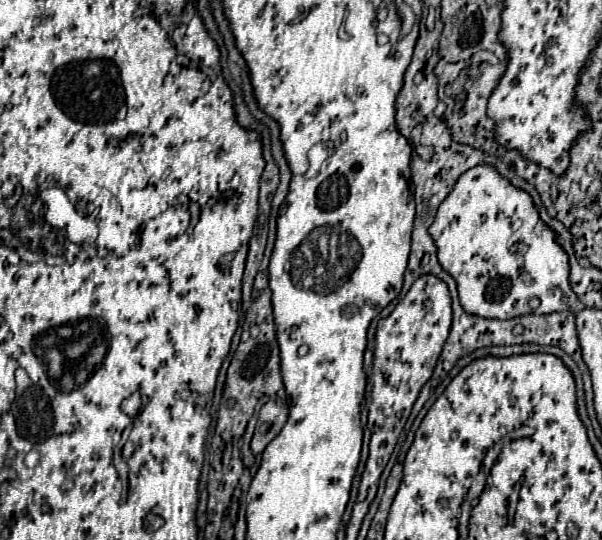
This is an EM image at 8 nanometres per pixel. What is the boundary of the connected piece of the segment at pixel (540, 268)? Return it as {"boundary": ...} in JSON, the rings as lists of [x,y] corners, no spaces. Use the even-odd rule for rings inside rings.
{"boundary":[[[477,164],[459,176],[453,190],[441,202],[435,222],[429,226],[429,232],[437,244],[439,264],[455,278],[459,300],[467,314],[509,320],[531,312],[549,314],[571,310],[571,306],[577,302],[577,296],[569,284],[569,258],[557,242],[555,230],[551,230],[541,220],[533,198],[525,190],[513,186],[489,164]],[[531,296],[541,298],[537,310],[529,308]]]}

